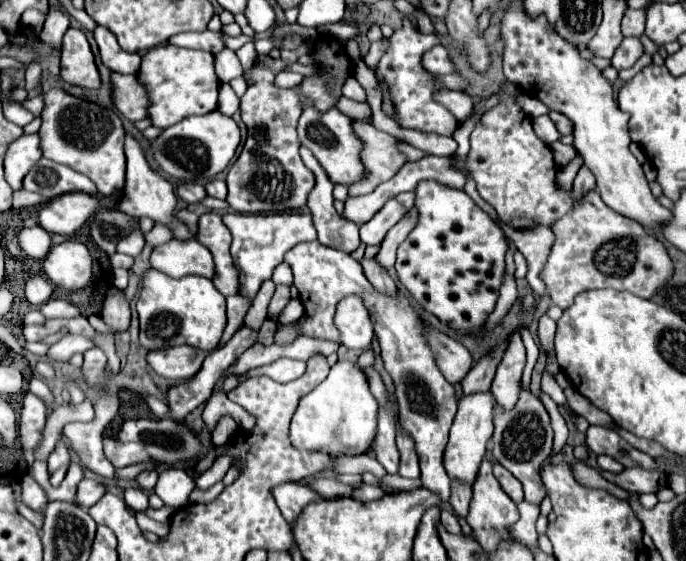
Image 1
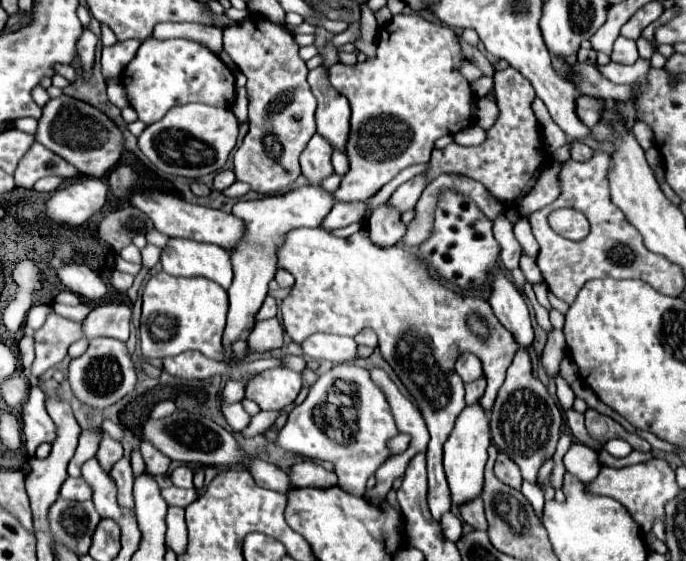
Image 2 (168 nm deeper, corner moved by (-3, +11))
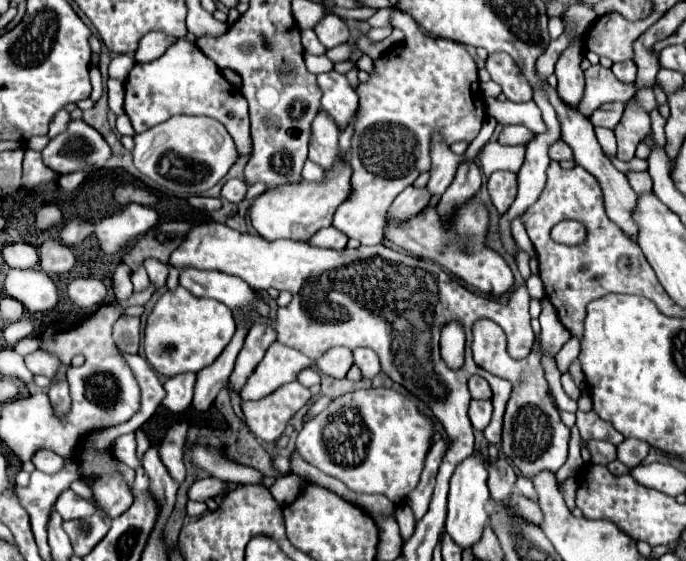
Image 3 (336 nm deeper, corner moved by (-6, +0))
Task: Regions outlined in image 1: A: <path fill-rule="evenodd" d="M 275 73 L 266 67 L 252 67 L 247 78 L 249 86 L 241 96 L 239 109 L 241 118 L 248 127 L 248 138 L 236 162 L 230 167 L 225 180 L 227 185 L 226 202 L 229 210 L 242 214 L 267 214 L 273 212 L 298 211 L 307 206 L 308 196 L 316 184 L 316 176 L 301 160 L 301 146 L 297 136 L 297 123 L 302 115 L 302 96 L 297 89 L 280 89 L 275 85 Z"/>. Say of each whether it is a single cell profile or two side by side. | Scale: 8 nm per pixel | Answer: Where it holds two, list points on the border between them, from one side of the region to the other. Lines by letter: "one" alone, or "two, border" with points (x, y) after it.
A: one

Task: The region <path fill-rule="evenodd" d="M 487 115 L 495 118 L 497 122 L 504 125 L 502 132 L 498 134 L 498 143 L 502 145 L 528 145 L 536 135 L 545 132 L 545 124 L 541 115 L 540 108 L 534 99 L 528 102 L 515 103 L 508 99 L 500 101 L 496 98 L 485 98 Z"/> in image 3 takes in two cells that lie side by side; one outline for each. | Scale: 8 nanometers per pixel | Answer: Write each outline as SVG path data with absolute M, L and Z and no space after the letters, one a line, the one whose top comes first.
M488 97L485 98L485 105L487 115L495 118L500 124L526 126L537 134L545 132L545 124L540 108L538 108L534 99L528 102L515 103L508 99L504 102Z
M507 124L498 134L498 143L502 145L528 145L537 133L532 132L526 126Z

